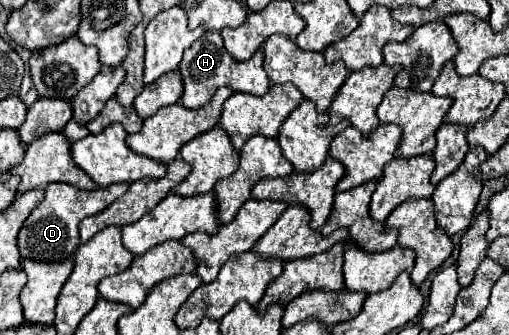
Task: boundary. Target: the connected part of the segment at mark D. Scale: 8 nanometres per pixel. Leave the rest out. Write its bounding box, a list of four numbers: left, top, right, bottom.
[18,182,128,260]

